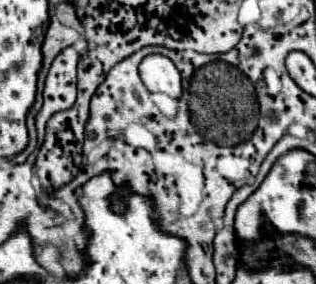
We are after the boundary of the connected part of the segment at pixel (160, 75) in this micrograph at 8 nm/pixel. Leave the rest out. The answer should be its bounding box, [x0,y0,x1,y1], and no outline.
[139,54,181,98]

